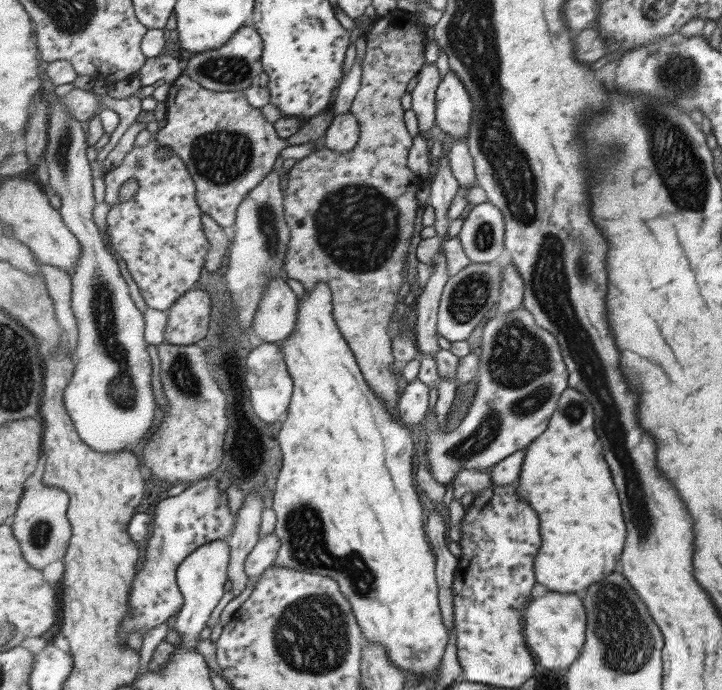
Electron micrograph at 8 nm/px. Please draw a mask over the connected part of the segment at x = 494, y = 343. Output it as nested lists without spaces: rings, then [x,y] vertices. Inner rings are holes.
[[[524,306],[513,312],[497,312],[483,327],[481,362],[477,374],[477,390],[463,422],[449,432],[442,432],[436,421],[435,409],[429,411],[421,424],[425,429],[424,457],[429,471],[439,485],[455,482],[461,469],[477,469],[498,466],[507,457],[521,449],[527,449],[543,434],[554,418],[563,391],[570,387],[570,372],[554,333],[541,328],[535,316]]]

